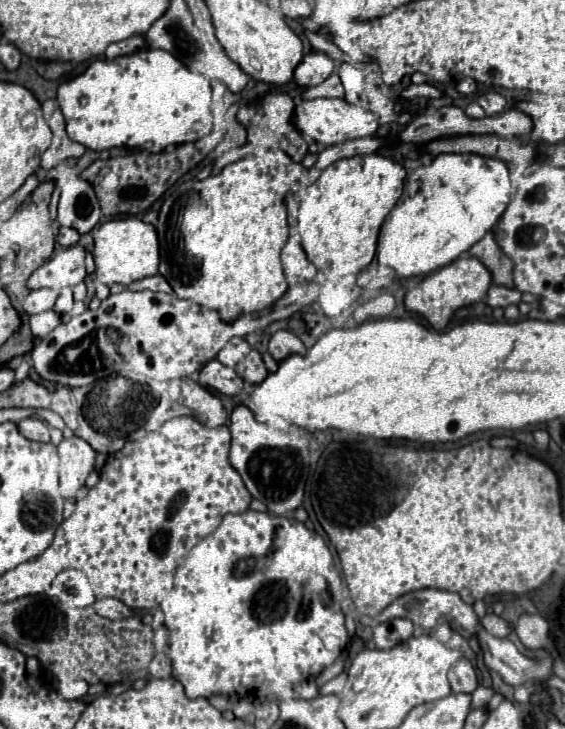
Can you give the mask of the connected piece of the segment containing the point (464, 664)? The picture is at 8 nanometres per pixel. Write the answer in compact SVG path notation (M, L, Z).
M459 658L451 668L449 668L449 684L453 692L473 692L477 688L477 676L475 668L467 658Z

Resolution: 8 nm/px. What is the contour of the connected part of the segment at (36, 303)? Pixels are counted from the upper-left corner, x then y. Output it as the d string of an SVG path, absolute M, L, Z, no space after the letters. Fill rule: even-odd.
M39 288L39 290L31 290L31 294L25 298L23 302L23 310L27 314L39 314L45 310L51 310L55 304L57 296L53 290L49 288Z

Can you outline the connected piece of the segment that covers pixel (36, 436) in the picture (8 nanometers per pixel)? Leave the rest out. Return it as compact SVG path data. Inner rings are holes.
M25 418L21 422L17 422L21 434L29 440L37 440L37 442L49 442L49 428L45 422L37 420L37 418Z

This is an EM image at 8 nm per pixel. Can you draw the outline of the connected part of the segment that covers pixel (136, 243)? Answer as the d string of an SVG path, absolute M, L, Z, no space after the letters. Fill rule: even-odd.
M121 218L103 222L97 230L93 230L93 260L95 260L95 276L99 282L113 286L123 284L129 286L135 280L155 276L160 263L160 247L157 232L153 224L147 224L139 218Z

